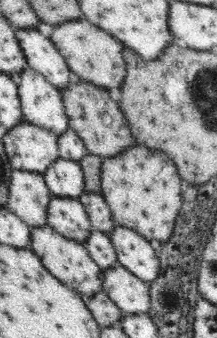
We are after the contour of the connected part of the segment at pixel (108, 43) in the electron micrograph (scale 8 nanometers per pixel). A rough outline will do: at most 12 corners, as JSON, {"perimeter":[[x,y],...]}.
{"perimeter":[[79,18],[49,38],[74,78],[105,89],[125,78],[123,44]]}

